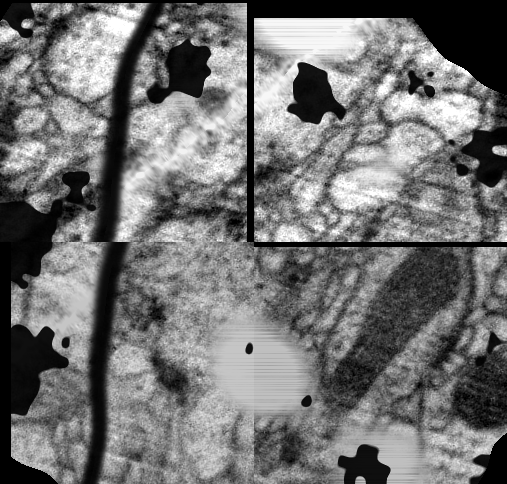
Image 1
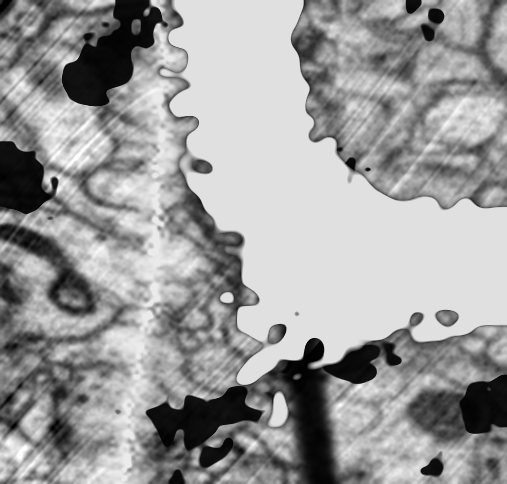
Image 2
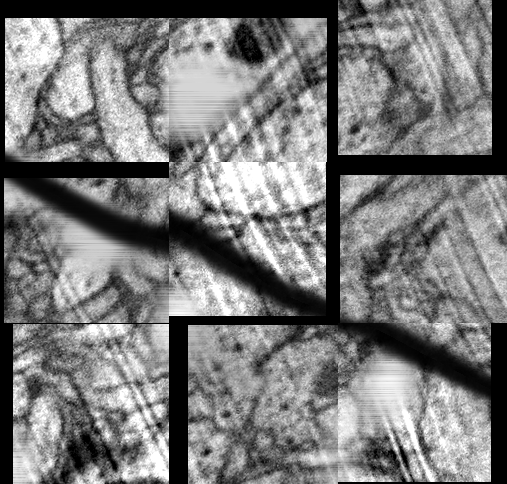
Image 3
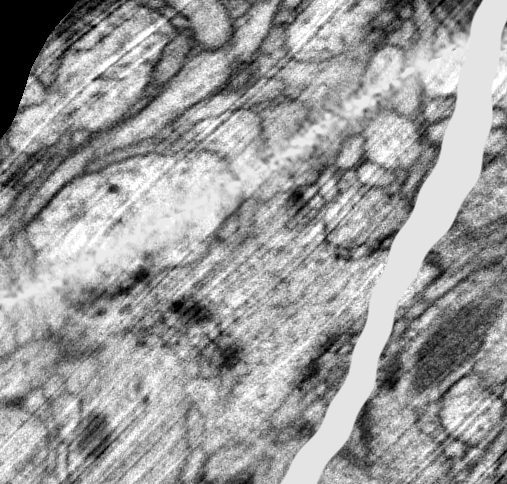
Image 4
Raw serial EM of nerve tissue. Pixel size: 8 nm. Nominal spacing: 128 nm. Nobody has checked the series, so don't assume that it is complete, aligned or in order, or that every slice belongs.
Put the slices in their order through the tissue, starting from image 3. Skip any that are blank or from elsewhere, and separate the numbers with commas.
3, 4, 1, 2

